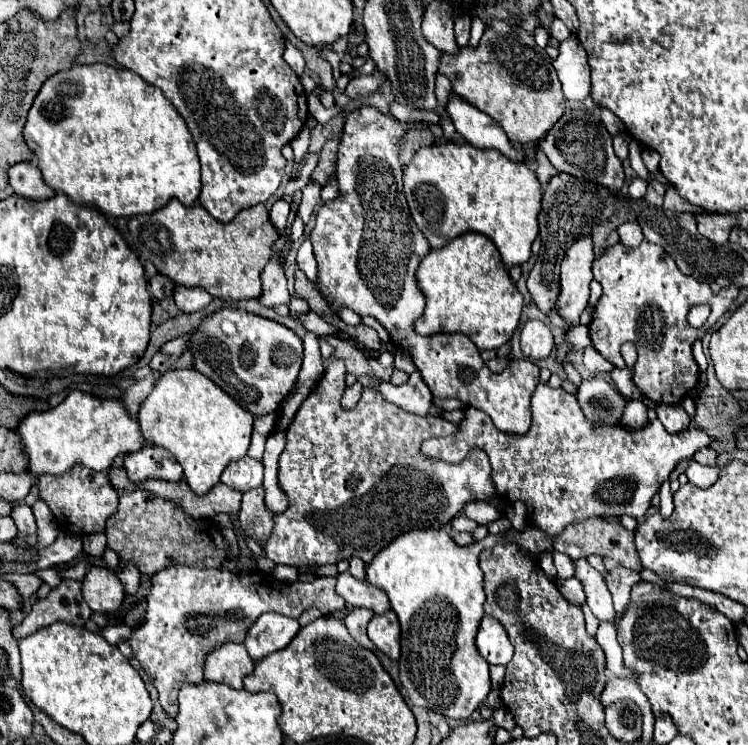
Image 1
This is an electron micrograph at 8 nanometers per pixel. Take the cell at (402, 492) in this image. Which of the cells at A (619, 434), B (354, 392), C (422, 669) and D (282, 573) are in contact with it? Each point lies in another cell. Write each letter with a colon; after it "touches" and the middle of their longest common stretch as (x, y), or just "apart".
A: touches (463, 459)
B: touches (357, 401)
C: touches (401, 535)
D: touches (286, 564)

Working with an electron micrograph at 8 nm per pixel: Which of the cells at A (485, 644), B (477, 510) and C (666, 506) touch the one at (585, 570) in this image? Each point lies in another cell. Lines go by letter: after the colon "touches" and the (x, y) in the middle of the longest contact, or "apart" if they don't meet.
A: apart
B: apart
C: apart

